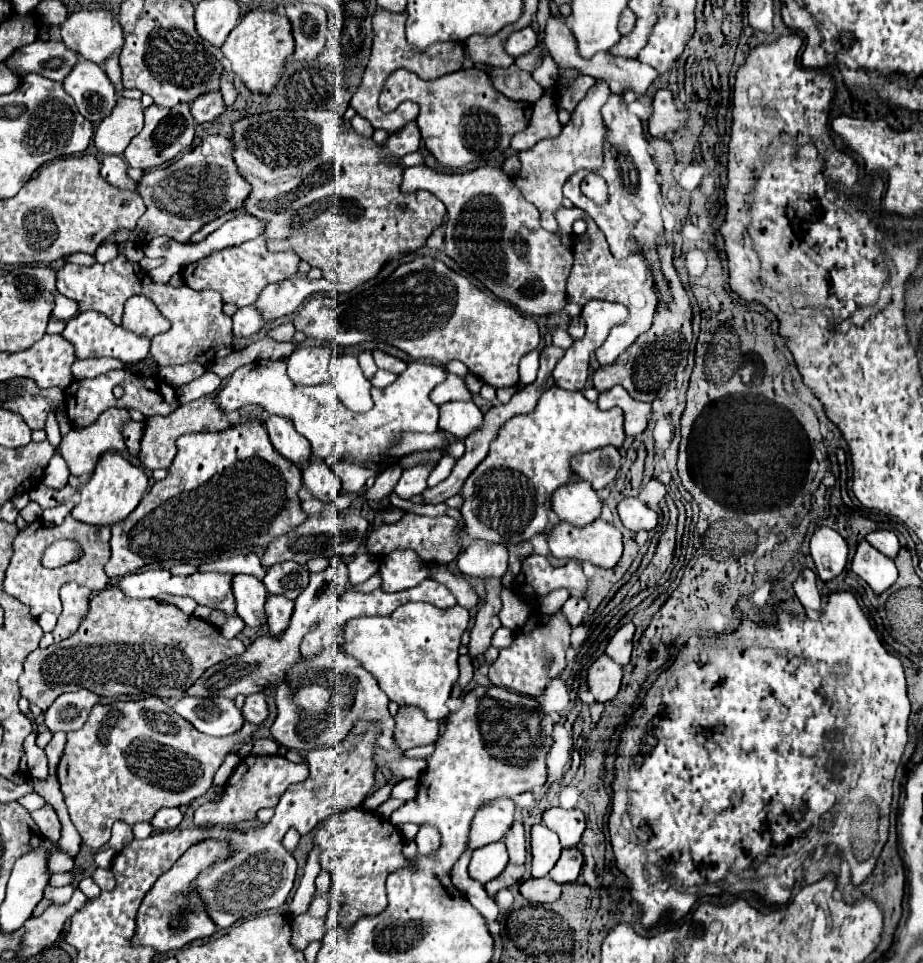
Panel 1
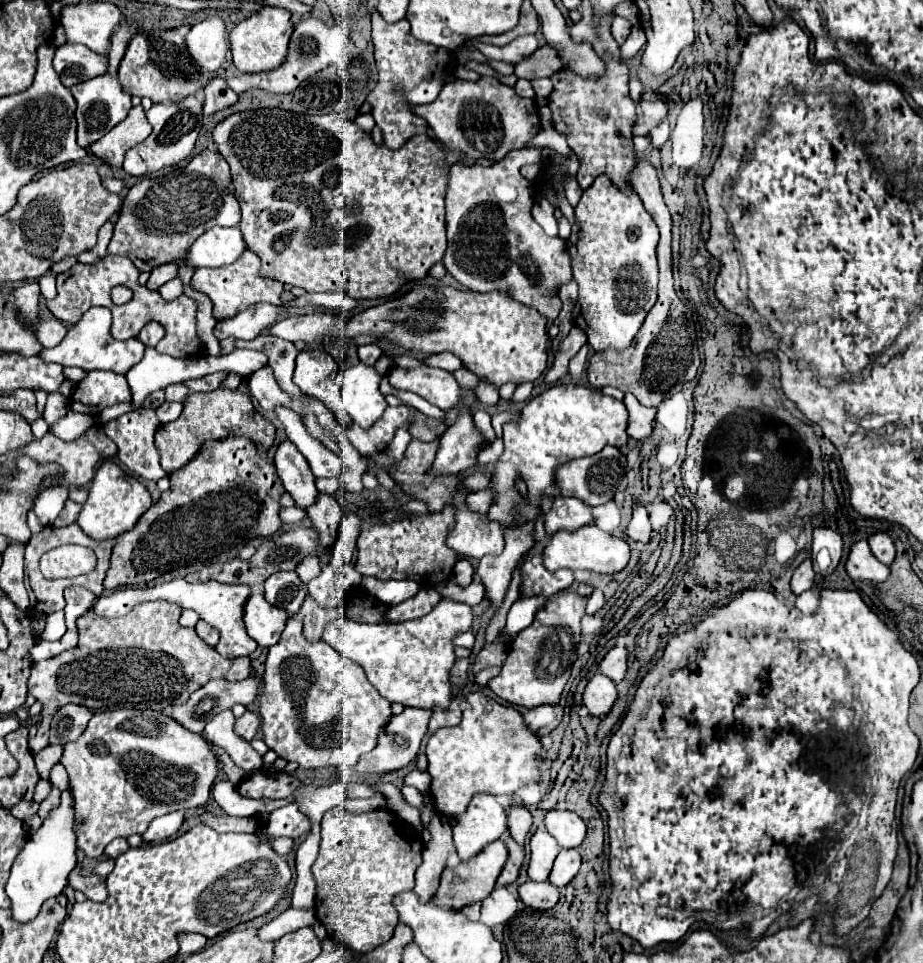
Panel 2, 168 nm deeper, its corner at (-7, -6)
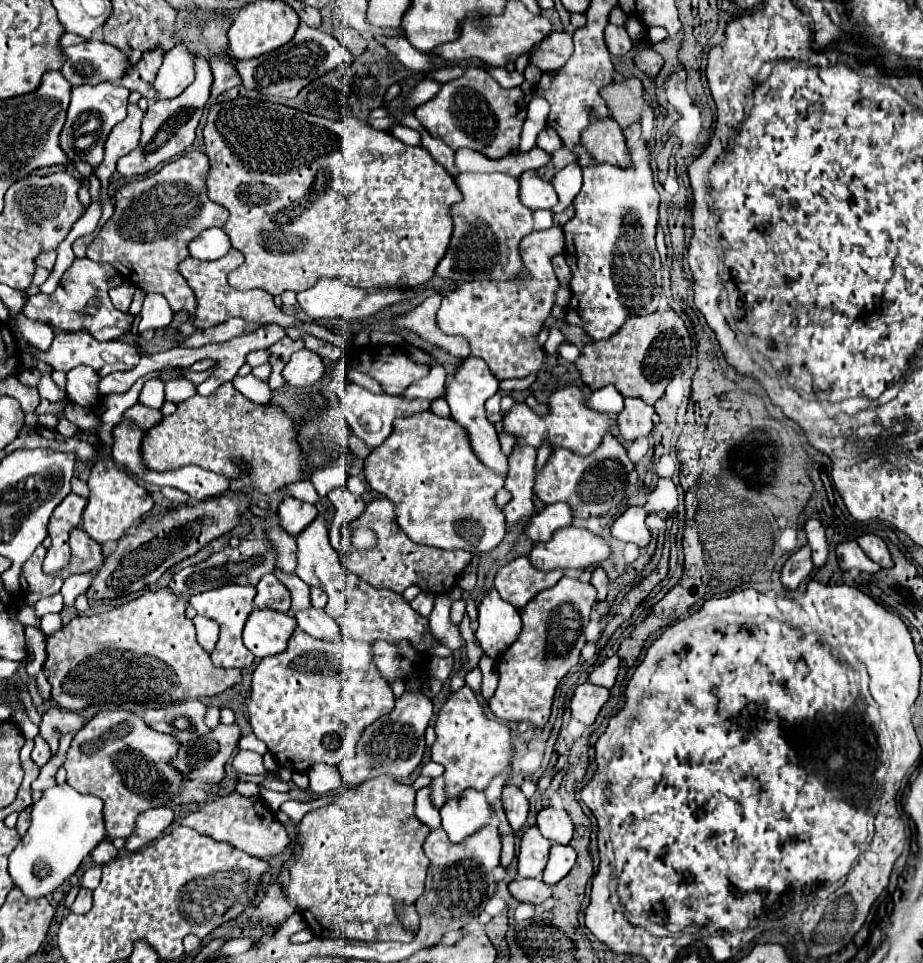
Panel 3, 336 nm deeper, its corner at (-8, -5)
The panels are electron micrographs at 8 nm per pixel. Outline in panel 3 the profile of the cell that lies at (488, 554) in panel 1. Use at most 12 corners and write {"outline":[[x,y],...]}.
{"outline":[[398,417],[364,475],[418,545],[486,553],[504,539],[468,431]]}

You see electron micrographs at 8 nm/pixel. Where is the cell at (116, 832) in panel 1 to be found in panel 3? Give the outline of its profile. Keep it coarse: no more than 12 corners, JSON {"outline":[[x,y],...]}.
{"outline":[[110,841],[94,849],[90,857],[96,865],[106,865],[118,855]]}

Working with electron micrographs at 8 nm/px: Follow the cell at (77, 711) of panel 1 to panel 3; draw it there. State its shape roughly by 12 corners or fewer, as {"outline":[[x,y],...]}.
{"outline":[[50,707],[40,721],[40,737],[58,753],[58,739],[82,729],[78,713]]}

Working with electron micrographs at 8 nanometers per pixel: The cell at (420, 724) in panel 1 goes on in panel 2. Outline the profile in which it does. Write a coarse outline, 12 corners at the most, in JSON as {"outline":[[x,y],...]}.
{"outline":[[405,708],[389,720],[357,772],[391,772],[419,752],[432,710]]}

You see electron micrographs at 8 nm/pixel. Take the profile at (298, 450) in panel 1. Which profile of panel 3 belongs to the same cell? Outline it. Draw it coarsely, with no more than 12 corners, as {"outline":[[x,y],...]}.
{"outline":[[282,499],[280,527],[292,537],[316,519],[314,505]]}

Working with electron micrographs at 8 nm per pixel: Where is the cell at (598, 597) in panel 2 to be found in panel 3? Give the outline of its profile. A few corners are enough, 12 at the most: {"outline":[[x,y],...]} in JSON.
{"outline":[[602,567],[592,571],[590,585],[598,601],[606,599],[608,575]]}

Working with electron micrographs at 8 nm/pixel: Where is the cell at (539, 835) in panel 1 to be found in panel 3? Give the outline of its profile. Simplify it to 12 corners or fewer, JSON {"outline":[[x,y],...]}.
{"outline":[[538,827],[520,839],[518,875],[540,877],[552,843]]}

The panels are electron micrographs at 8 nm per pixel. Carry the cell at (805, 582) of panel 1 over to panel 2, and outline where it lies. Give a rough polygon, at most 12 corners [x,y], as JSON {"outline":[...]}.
{"outline":[[809,558],[803,560],[791,578],[791,590],[801,594],[815,584]]}

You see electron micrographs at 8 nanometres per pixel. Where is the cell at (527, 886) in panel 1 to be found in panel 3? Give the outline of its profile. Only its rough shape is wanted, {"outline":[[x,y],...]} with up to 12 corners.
{"outline":[[542,879],[510,881],[508,891],[518,901],[540,905],[552,895]]}

